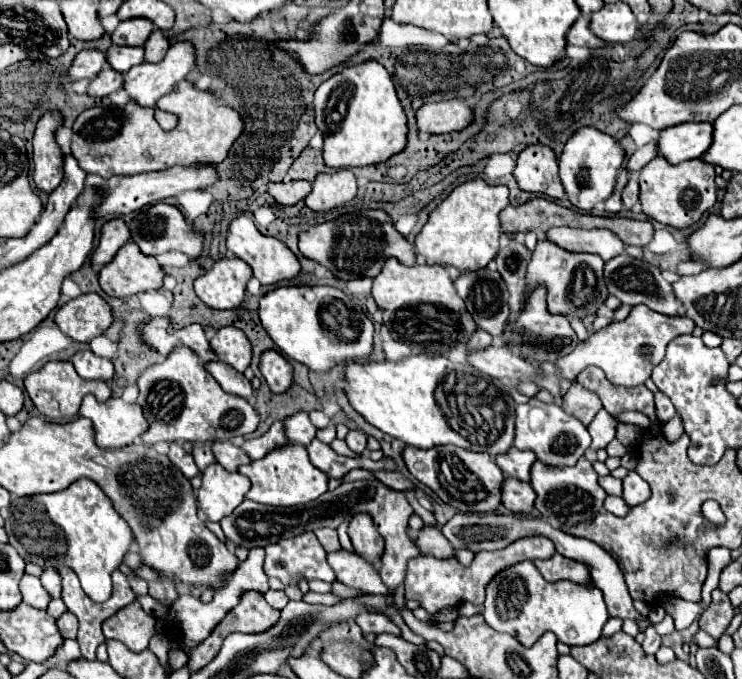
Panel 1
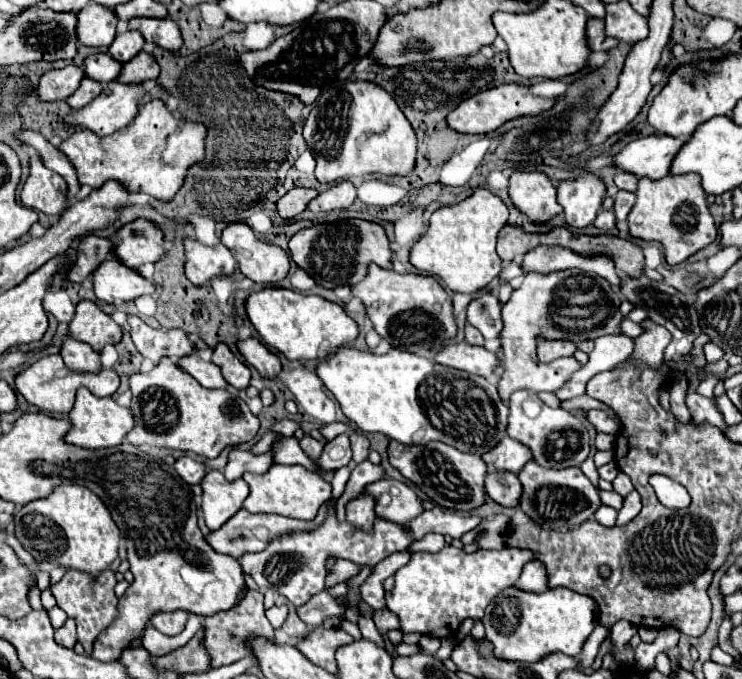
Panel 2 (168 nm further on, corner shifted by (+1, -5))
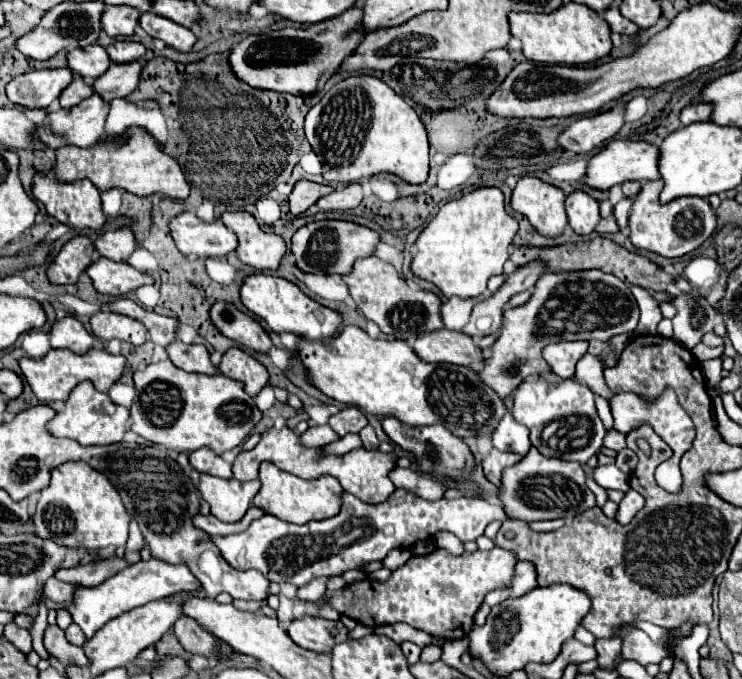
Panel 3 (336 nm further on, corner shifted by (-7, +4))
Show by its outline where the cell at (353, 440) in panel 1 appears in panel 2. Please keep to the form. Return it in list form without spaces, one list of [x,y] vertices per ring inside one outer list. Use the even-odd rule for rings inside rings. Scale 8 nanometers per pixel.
[[[352,433],[350,435],[350,441],[352,441],[352,451],[354,451],[354,457],[352,461],[354,463],[362,463],[368,459],[368,453],[370,453],[370,447],[368,447],[368,439],[364,437],[364,433]]]

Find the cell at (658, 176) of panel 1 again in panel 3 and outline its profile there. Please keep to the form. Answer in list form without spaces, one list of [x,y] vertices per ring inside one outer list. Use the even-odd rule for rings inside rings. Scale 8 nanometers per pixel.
[[[648,180],[642,184],[642,190],[634,198],[630,210],[630,240],[636,248],[644,248],[666,258],[678,258],[696,250],[712,236],[718,226],[718,216],[710,202],[706,198],[700,200],[698,196],[682,196],[680,200],[660,204],[660,188],[664,188],[664,180]]]

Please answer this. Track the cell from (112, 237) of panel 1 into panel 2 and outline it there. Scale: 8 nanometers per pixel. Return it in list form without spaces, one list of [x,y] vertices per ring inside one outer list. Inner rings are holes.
[[[88,235],[78,245],[78,257],[72,263],[72,267],[66,273],[66,281],[70,283],[82,283],[86,277],[92,275],[92,271],[106,259],[112,257],[112,243],[104,237]]]

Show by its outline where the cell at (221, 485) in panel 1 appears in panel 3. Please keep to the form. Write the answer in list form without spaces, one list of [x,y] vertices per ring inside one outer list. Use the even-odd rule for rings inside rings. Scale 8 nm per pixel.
[[[202,474],[198,490],[202,498],[210,504],[210,510],[218,520],[238,522],[250,508],[256,492],[260,490],[260,482],[238,482],[236,478],[224,480],[210,474]]]

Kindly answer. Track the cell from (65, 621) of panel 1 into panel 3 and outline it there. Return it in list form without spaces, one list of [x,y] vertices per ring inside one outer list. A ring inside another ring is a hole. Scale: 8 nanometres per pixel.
[[[70,624],[70,628],[66,630],[66,638],[72,642],[72,644],[76,644],[76,646],[82,646],[84,642],[86,642],[86,636],[84,636],[84,632],[80,632],[80,626],[78,624]]]

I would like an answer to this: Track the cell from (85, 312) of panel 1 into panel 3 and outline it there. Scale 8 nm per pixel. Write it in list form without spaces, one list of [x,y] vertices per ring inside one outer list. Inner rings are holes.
[[[96,312],[90,318],[90,328],[92,334],[104,342],[118,338],[118,340],[126,340],[130,344],[142,344],[146,342],[146,326],[138,320],[132,320],[124,314],[118,312]]]

